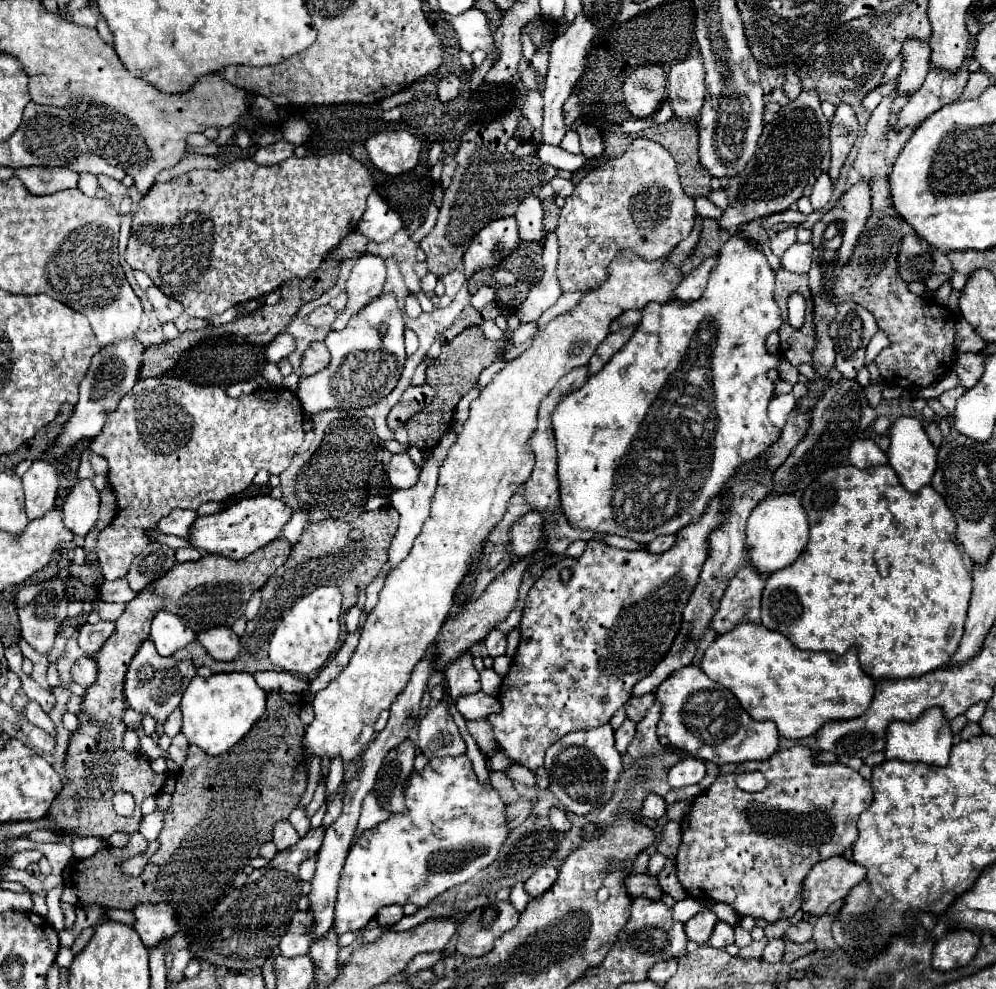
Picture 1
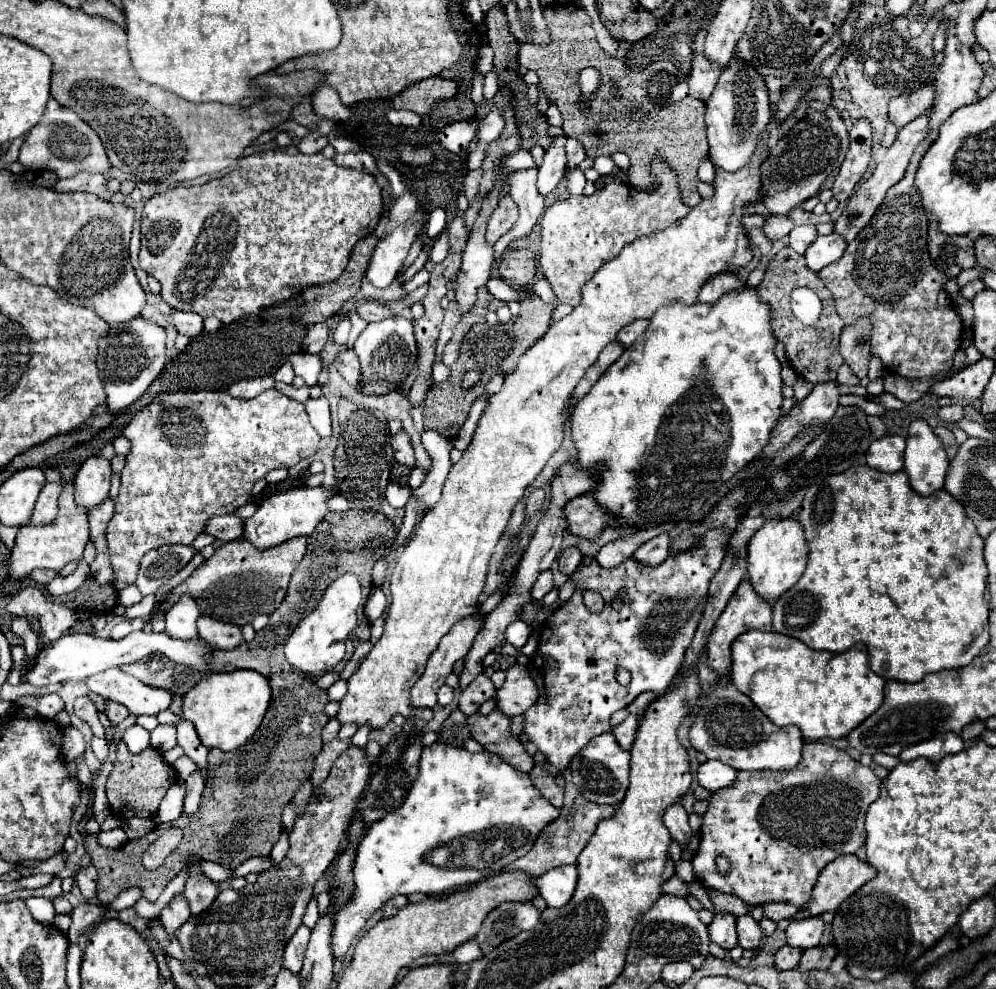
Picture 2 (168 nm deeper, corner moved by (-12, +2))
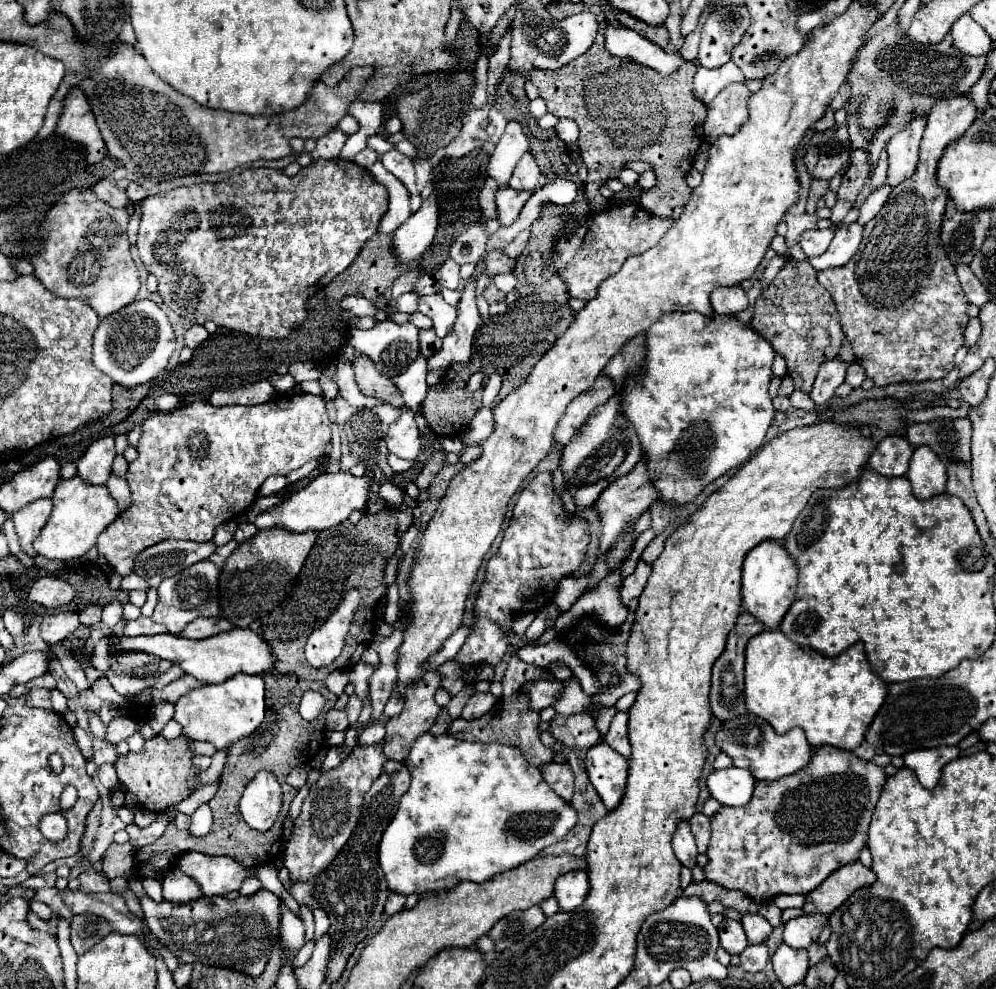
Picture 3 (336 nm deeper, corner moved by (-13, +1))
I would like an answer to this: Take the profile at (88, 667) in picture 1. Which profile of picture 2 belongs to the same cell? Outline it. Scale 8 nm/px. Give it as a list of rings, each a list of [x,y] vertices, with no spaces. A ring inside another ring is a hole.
[[[107,669],[105,673],[87,677],[85,683],[93,693],[125,705],[133,715],[157,715],[173,701],[171,691],[145,685],[121,669]]]

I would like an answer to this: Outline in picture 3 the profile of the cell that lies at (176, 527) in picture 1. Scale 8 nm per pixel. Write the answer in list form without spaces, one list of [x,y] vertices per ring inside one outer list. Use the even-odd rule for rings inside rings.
[[[238,524],[238,530],[234,532],[234,540],[236,542],[244,542],[248,538],[252,538],[256,534],[256,526],[254,524]]]

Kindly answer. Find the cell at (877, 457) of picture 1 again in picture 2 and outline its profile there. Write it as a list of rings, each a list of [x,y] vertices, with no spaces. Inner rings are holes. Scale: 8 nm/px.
[[[885,435],[869,445],[867,465],[883,473],[897,473],[903,469],[903,451],[905,439],[901,435]]]

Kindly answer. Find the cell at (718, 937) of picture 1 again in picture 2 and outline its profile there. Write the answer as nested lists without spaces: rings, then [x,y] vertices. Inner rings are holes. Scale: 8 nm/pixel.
[[[749,913],[737,917],[737,933],[739,933],[739,945],[743,949],[757,949],[763,941],[763,931]]]

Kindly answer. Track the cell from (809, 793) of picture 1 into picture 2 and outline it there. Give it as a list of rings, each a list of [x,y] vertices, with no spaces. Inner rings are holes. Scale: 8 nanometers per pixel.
[[[821,741],[807,743],[801,765],[789,773],[739,773],[733,789],[721,789],[709,799],[701,827],[703,837],[691,861],[697,881],[707,889],[733,893],[747,905],[779,901],[805,907],[825,865],[865,845],[865,813],[879,797],[879,785],[881,779],[871,767],[861,765],[845,751]],[[717,855],[725,855],[731,861],[731,871],[727,875],[721,875],[715,867]]]

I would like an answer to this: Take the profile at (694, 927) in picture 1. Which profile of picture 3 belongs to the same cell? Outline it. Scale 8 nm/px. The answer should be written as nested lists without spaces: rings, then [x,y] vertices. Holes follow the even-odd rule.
[[[722,920],[718,930],[720,930],[720,946],[728,954],[740,954],[748,946],[746,934],[738,920]]]

